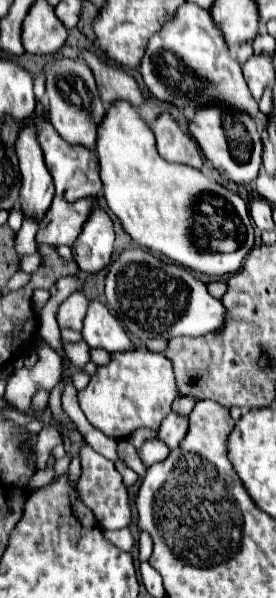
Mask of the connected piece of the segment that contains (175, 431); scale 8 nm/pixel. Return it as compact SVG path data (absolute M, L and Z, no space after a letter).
M169 412L167 418L163 420L161 428L159 428L159 440L163 440L169 448L177 448L183 440L183 436L187 434L187 424L189 424L189 418L187 416L181 416L177 412Z

